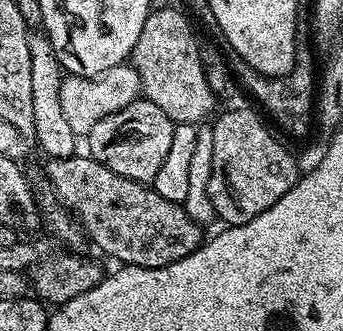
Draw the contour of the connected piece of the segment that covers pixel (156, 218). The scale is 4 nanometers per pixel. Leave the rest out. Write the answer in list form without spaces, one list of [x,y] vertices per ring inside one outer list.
[[[75,154],[63,160],[50,160],[46,176],[54,187],[57,203],[74,216],[81,225],[87,241],[94,243],[102,252],[107,252],[119,265],[135,264],[141,268],[168,266],[188,254],[192,254],[203,243],[203,229],[195,222],[185,208],[176,202],[168,202],[156,194],[153,187],[137,184],[135,180],[120,178],[106,166],[96,162],[89,154]]]

